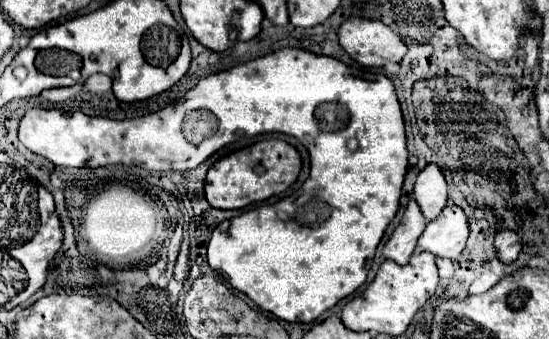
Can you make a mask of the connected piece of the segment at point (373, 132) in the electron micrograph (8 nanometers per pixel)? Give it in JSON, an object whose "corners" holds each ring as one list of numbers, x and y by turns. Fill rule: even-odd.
{"corners":[[286,47,246,65,210,74,176,103,144,117,114,121,90,117,80,111,70,115,58,109,34,107,26,111,18,129,20,141,32,153,50,159,54,165,104,167,120,163,148,171,196,169,224,145,262,133,286,133,300,139,310,151,310,177,300,187,300,195,294,203,278,201,276,205,262,205,220,223,208,241,208,265,234,289,246,293,260,309,288,323,310,323,332,309,340,299,352,295,366,281,376,247,400,205,408,149,400,103,386,75,378,73,378,81,368,81,356,77,352,69,336,57],[276,209,286,211,290,221,278,219]]}

